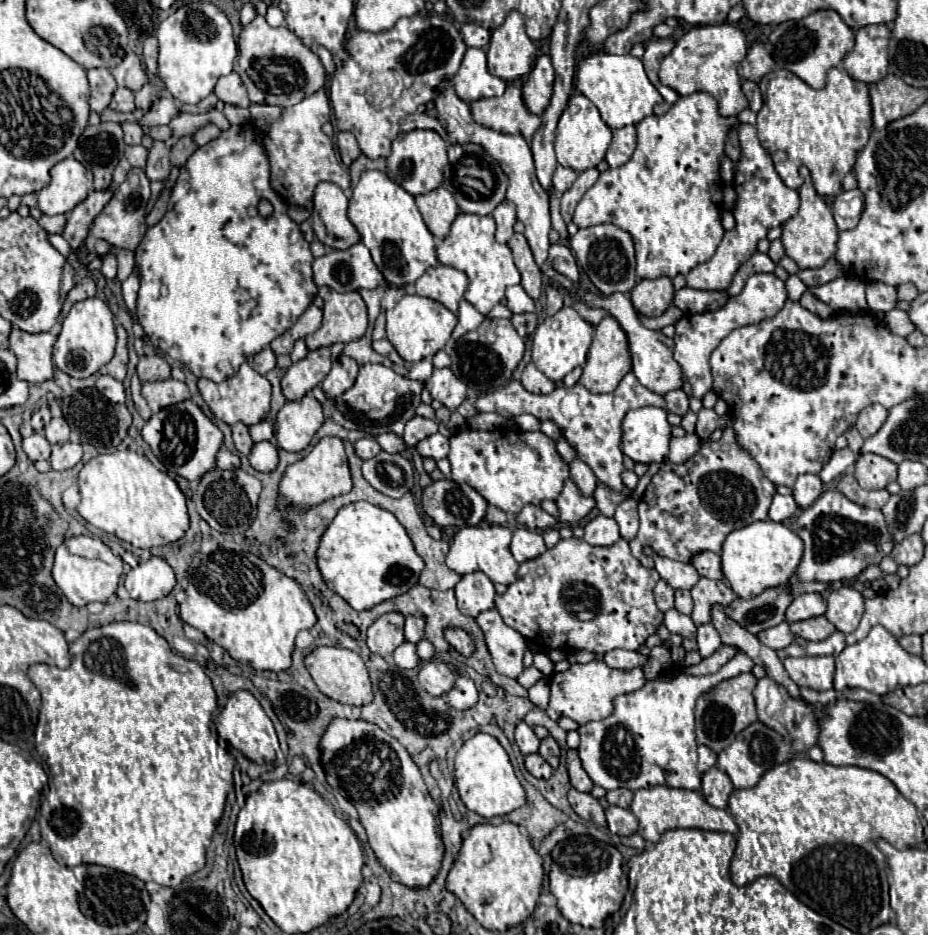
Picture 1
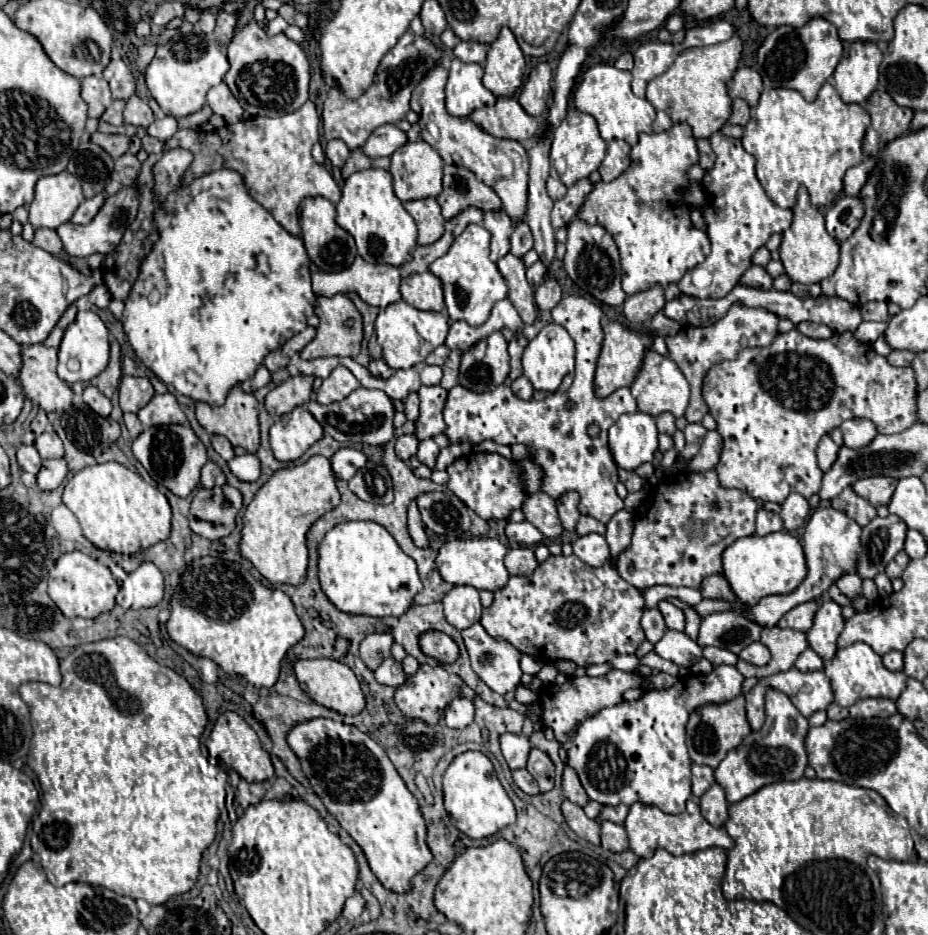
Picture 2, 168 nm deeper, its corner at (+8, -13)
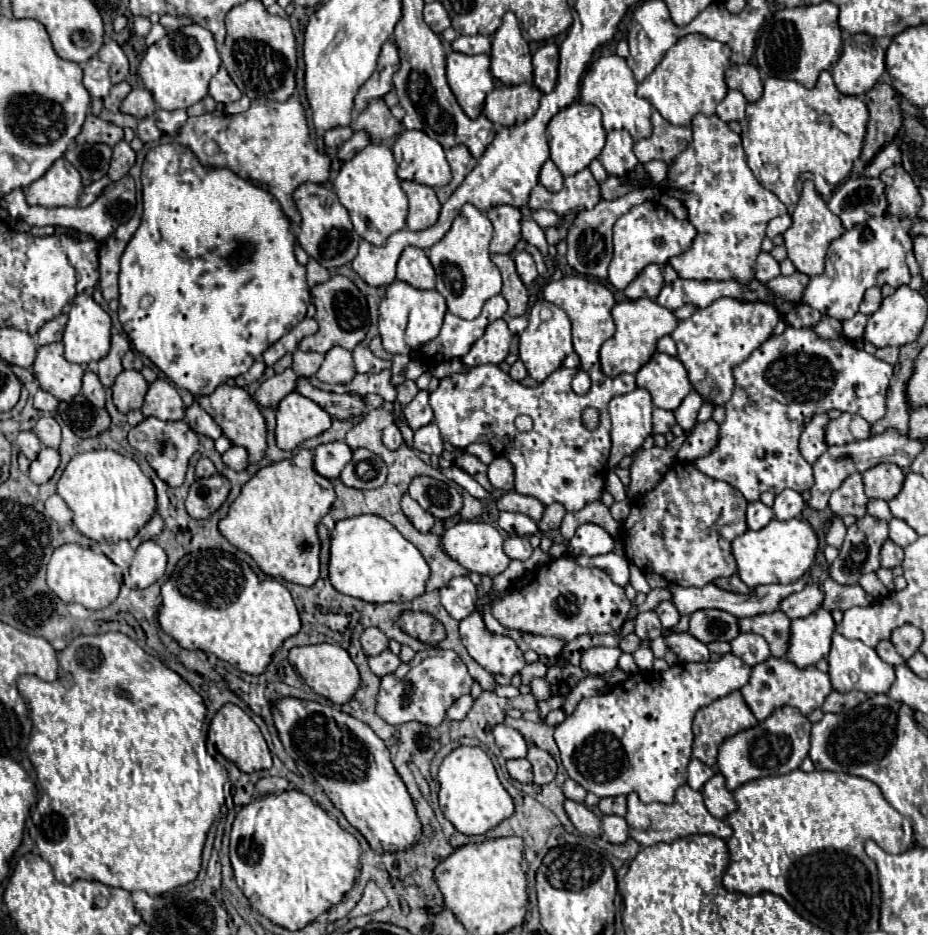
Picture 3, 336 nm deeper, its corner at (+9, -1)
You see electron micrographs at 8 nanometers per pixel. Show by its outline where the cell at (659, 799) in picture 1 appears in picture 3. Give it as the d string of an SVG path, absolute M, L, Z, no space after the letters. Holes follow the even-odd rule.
M687 784L675 792L673 804L659 804L659 802L643 804L637 794L629 794L625 820L629 824L629 836L633 840L637 840L641 846L653 846L659 842L673 842L677 838L685 838L691 834L713 834L723 840L733 834L733 830L723 820L717 820L709 814L709 810L703 804L701 792L689 788Z

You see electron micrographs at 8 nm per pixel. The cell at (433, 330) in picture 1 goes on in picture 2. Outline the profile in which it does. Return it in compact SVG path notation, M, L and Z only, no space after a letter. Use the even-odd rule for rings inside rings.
M398 300L388 308L380 310L376 318L376 334L378 344L384 352L384 362L392 370L408 370L422 364L426 356L438 348L438 344L444 344L448 336L448 320L440 312L422 312L406 304L404 300Z

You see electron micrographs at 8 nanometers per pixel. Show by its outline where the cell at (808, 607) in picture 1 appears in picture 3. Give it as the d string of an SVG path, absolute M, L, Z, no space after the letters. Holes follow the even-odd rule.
M807 584L801 592L789 594L785 600L781 600L779 610L783 610L791 620L795 618L805 618L813 614L823 602L823 592L819 590L817 584Z

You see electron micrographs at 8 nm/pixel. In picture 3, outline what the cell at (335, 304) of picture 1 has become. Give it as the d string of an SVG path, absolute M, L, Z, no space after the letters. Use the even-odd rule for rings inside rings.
M335 274L327 282L313 286L311 288L311 300L317 308L315 320L319 324L319 330L317 330L317 334L303 338L299 342L299 350L319 352L319 354L325 354L333 346L343 346L347 350L353 350L365 338L365 334L369 330L369 324L371 324L369 310L367 310L367 300L349 278L345 278L341 274Z

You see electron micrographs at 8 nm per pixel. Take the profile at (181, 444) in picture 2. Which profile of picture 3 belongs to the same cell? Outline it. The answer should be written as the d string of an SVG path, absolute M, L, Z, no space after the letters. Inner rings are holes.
M145 418L141 424L131 428L129 432L129 444L139 450L151 468L157 472L157 476L169 484L169 486L181 486L185 480L187 472L187 462L189 458L197 452L199 448L199 438L197 434L187 426L185 420L179 422L161 422L157 418Z

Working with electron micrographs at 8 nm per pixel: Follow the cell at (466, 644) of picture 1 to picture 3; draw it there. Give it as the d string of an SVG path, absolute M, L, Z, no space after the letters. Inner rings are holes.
M405 610L397 624L403 632L407 632L411 638L417 638L429 646L437 646L445 638L445 628L441 622L437 622L431 614L425 612L409 612Z

